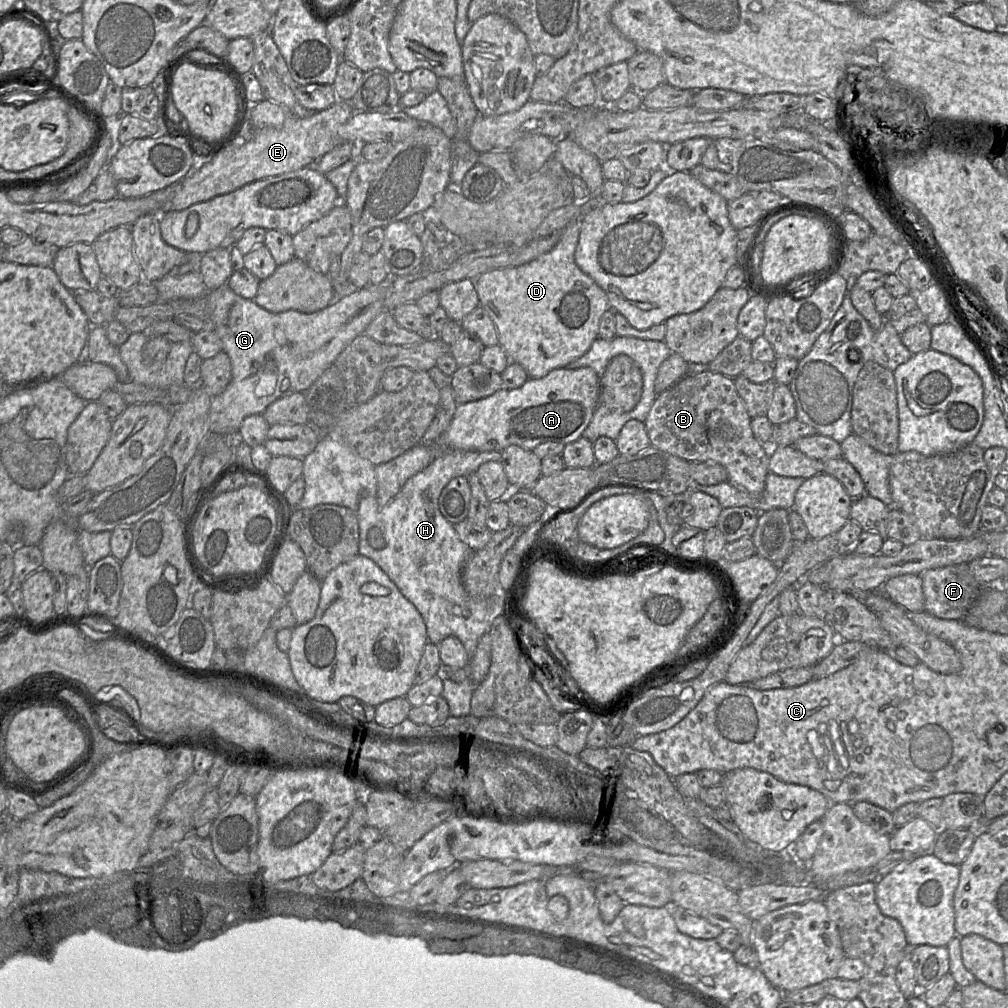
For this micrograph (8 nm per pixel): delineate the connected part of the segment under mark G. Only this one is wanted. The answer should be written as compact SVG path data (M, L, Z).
M227 285L207 293L209 327L220 337L231 361L232 378L226 389L212 398L210 433L236 436L243 420L262 414L275 400L304 393L343 349L385 309L386 287L371 285L351 290L328 307L314 313L288 310L269 312L254 300L237 295Z

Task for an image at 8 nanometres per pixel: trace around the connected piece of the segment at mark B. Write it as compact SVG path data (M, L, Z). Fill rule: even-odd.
M712 371L685 375L656 396L644 425L652 447L688 462L714 461L726 469L727 482L739 491L751 497L763 493L771 450L755 438L734 378Z

